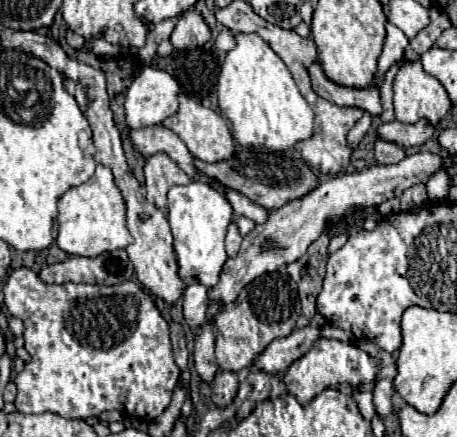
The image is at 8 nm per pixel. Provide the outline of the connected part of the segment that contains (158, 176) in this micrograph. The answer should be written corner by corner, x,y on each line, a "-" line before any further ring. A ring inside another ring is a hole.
158,153
158,155
152,155
150,159
146,159
144,177
146,177
148,201
154,203
158,209
166,207
166,193
172,185
190,183
190,177
166,153

